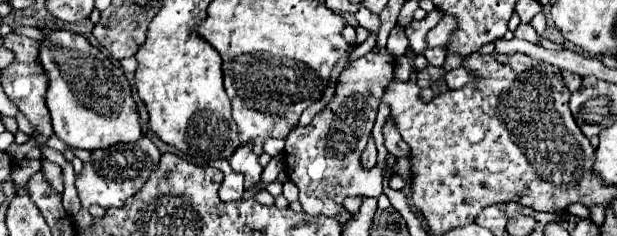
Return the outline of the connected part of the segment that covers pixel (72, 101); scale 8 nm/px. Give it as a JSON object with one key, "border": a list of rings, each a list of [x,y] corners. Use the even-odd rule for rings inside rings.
{"border":[[[44,30],[44,34],[40,42],[40,60],[50,78],[46,102],[54,134],[68,146],[90,152],[142,138],[138,106],[132,100],[132,88],[122,68],[80,34],[68,30]]]}

